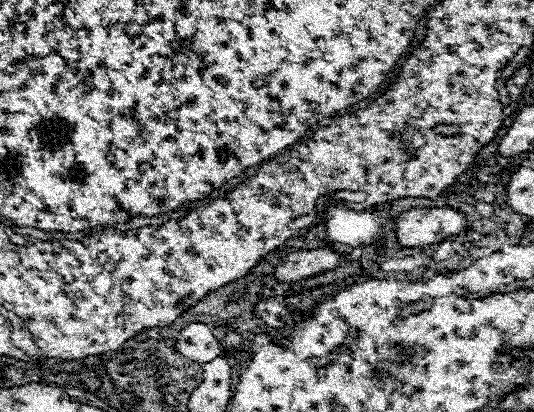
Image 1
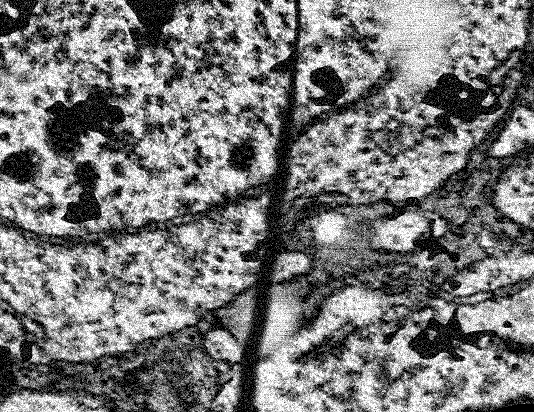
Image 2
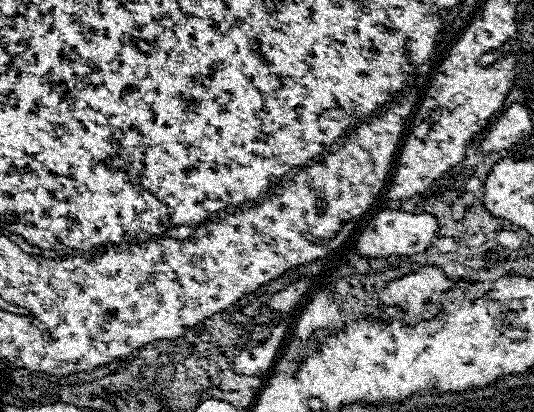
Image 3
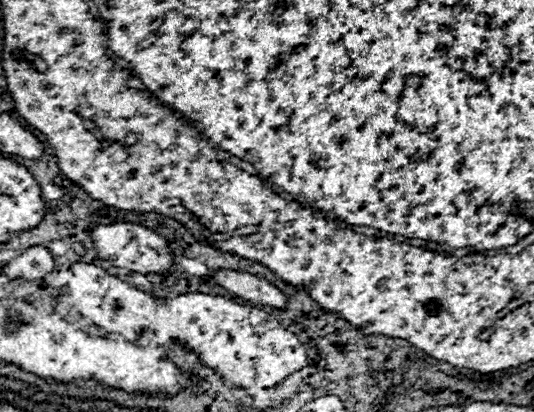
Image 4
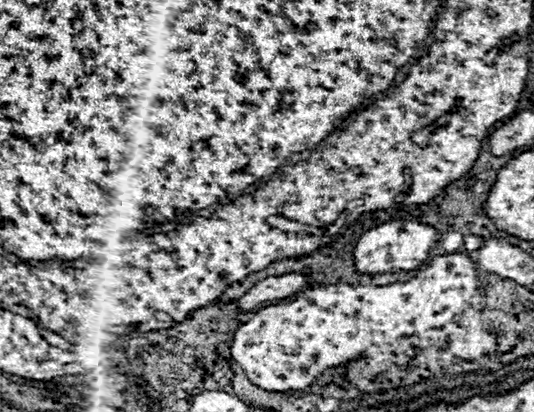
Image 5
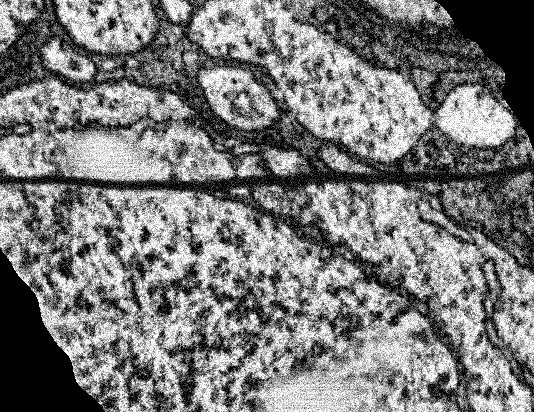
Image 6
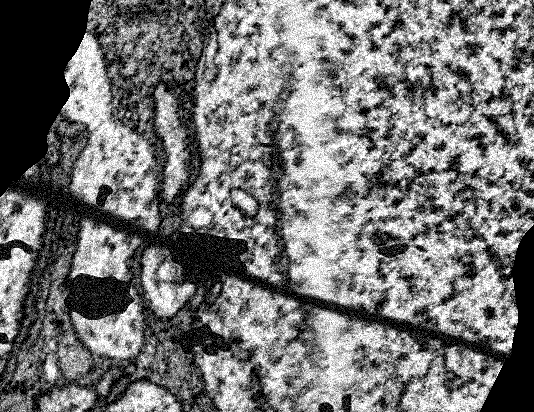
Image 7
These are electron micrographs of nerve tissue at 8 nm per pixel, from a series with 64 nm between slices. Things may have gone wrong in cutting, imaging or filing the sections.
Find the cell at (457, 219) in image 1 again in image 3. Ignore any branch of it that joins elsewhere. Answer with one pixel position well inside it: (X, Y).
(394, 233)

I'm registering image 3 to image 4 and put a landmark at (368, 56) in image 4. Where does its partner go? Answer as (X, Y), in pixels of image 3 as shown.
(173, 61)

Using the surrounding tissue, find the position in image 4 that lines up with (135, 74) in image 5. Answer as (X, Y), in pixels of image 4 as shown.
(399, 66)

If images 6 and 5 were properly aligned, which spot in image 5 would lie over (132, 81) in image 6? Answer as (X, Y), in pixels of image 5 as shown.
(461, 177)

